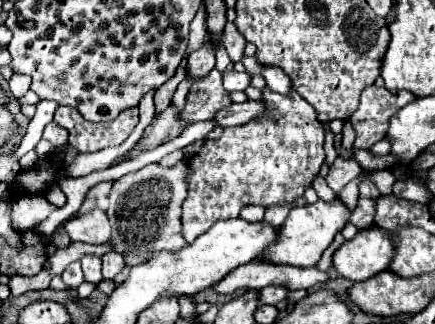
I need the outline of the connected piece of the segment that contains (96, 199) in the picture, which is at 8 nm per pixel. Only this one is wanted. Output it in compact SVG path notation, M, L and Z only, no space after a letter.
M101 182L101 184L95 184L95 186L87 192L87 198L85 198L83 206L79 208L78 216L85 214L85 212L91 212L91 210L95 210L95 208L107 210L109 190L111 190L111 182Z

